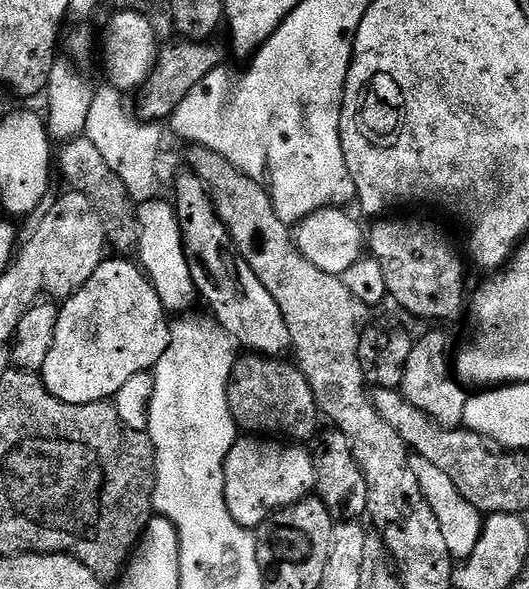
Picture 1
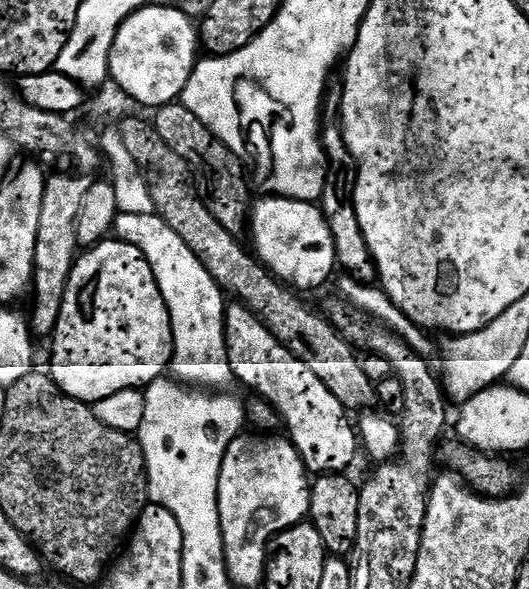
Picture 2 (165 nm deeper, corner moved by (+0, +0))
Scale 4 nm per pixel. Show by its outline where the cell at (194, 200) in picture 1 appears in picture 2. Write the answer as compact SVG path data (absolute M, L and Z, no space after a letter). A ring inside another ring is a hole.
M232 302L224 310L224 341L228 347L228 361L233 377L240 380L259 399L271 404L282 421L287 439L298 450L305 468L312 474L344 474L356 460L358 452L358 432L348 421L349 413L322 386L317 376L298 362L263 322L245 304Z

